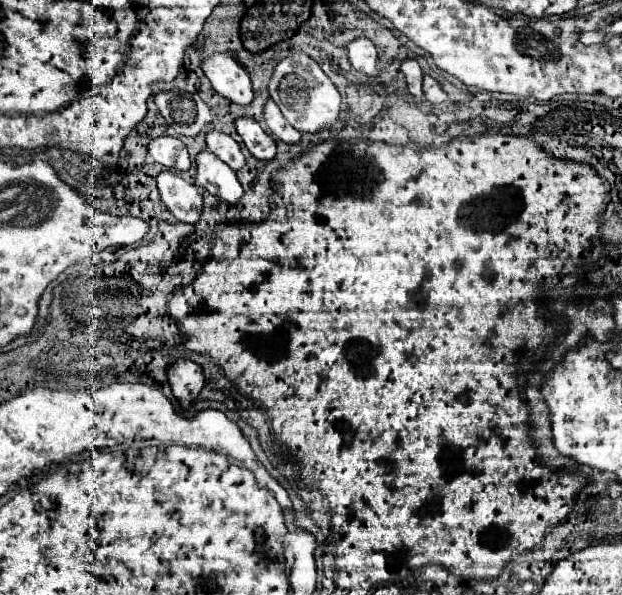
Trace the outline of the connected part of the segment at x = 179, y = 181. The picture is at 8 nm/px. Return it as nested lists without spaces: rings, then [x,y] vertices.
[[[162,172],[158,178],[158,190],[160,198],[166,204],[166,208],[172,212],[172,216],[184,224],[196,224],[202,214],[202,194],[200,190],[186,182],[184,178]]]

